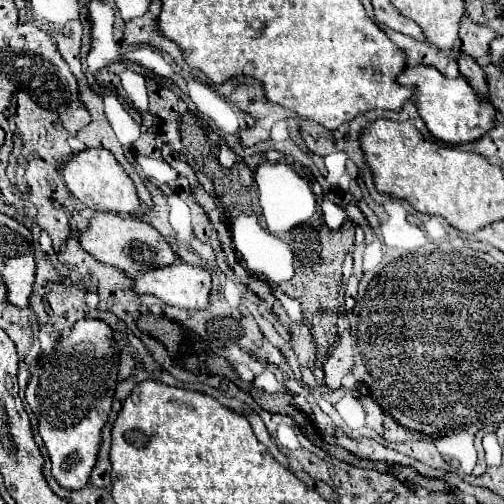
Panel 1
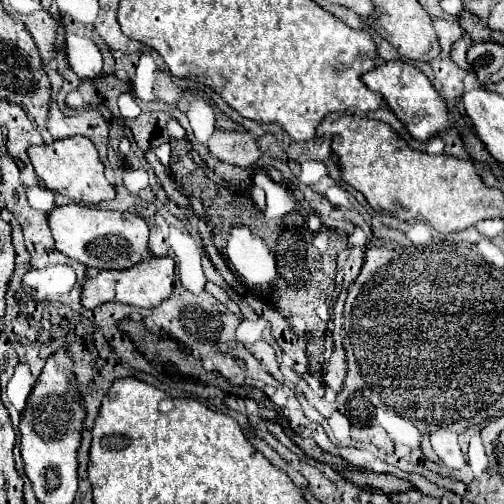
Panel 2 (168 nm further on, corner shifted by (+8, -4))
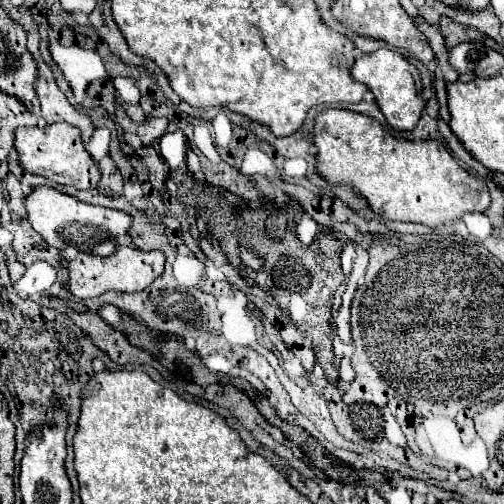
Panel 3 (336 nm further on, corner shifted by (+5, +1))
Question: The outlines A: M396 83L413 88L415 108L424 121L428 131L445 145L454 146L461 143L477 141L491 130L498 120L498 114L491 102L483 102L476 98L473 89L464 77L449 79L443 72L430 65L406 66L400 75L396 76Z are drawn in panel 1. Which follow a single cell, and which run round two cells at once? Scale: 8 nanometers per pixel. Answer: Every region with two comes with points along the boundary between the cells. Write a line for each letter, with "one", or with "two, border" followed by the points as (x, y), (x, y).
A: one

